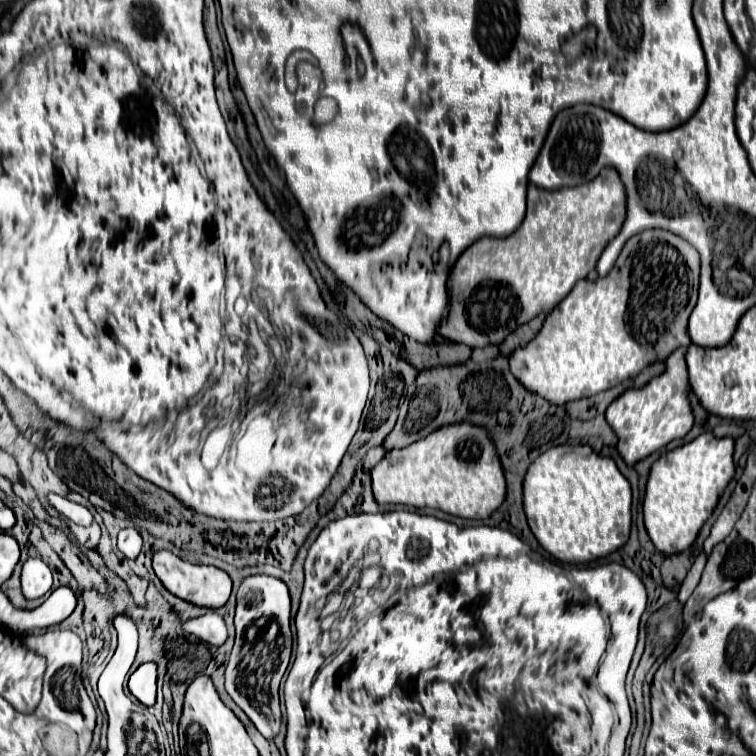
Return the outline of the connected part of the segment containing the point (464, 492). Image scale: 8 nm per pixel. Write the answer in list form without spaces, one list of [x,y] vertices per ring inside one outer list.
[[[461,423],[433,431],[429,437],[405,447],[391,449],[371,471],[373,493],[379,505],[403,503],[433,507],[465,519],[487,519],[507,495],[503,465],[485,429]]]

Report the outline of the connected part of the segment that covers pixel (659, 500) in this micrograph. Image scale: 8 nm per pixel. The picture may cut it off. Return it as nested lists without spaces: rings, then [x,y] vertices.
[[[703,433],[695,441],[677,447],[653,463],[643,499],[643,517],[657,551],[673,555],[693,545],[703,523],[711,517],[721,493],[735,475],[733,453],[735,439]]]

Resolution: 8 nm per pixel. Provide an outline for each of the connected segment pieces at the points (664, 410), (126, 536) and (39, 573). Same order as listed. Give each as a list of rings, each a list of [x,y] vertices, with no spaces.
[[[687,347],[675,349],[667,357],[665,371],[659,377],[651,379],[641,389],[625,391],[607,409],[607,423],[619,435],[617,449],[629,467],[649,457],[651,453],[659,451],[673,439],[683,439],[695,425],[695,415],[689,399],[691,385],[689,385],[689,373],[685,365],[685,353],[687,353]]]
[[[127,527],[119,533],[119,539],[117,539],[117,547],[119,551],[127,557],[127,559],[137,559],[137,555],[141,553],[141,535],[137,529],[133,527]]]
[[[29,557],[21,571],[21,589],[27,599],[39,599],[51,589],[51,569],[41,557]]]

